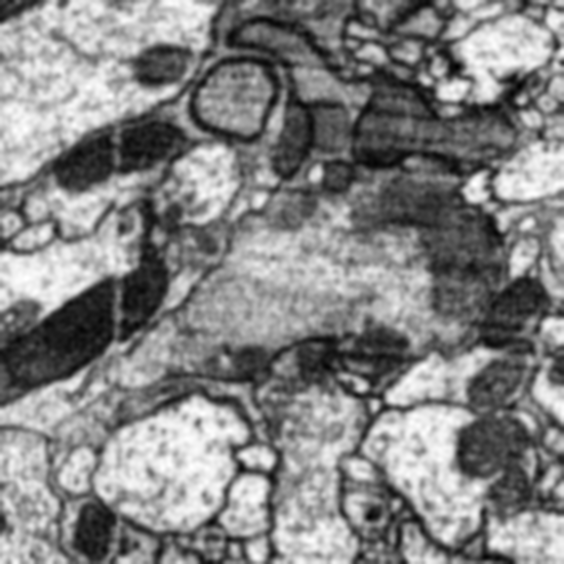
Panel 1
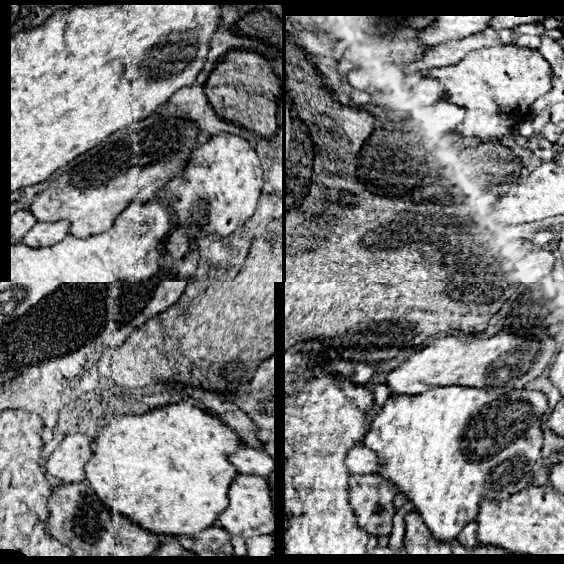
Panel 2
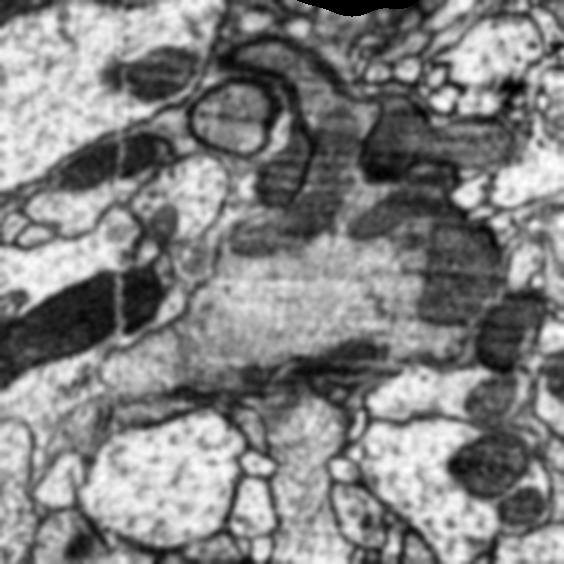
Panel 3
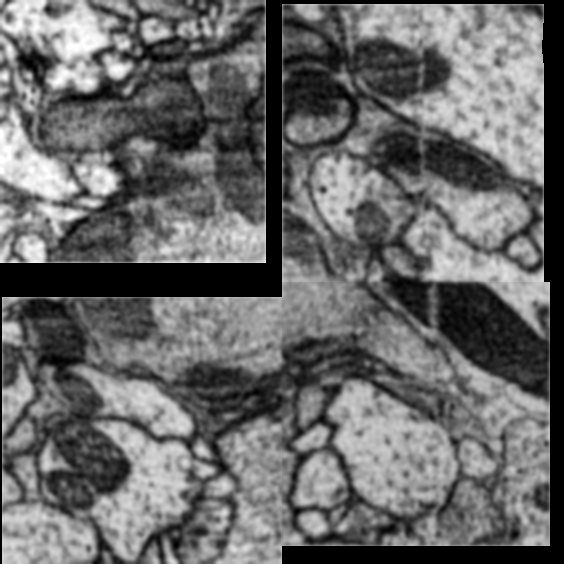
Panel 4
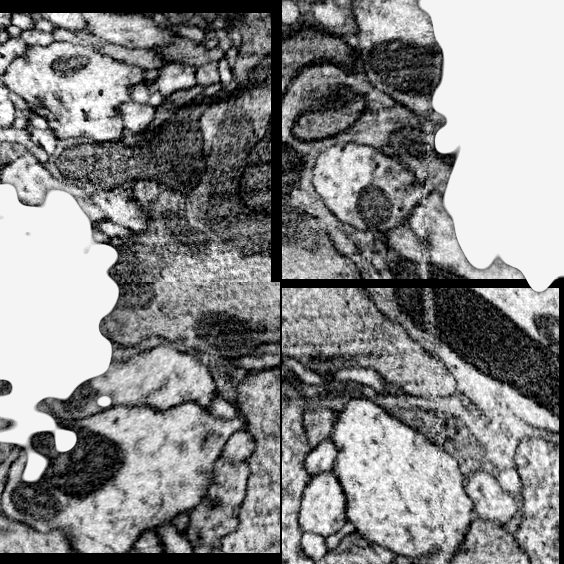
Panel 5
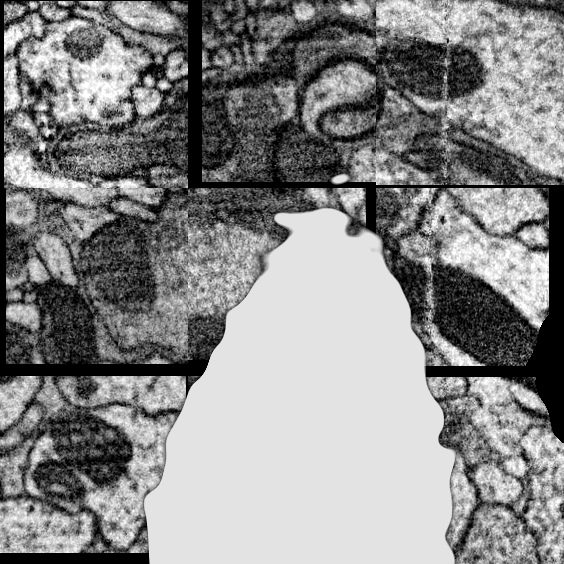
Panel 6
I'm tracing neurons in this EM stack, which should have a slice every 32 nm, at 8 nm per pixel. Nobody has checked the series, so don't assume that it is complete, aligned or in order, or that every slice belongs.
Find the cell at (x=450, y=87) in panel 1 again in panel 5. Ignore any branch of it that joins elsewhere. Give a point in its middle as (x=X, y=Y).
(x=136, y=118)

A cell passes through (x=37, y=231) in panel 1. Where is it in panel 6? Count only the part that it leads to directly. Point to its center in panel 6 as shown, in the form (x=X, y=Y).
(x=535, y=235)

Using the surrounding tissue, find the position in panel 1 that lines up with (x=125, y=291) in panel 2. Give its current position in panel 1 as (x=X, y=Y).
(x=129, y=301)

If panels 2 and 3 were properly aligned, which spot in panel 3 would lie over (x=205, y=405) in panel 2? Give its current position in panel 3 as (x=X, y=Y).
(x=227, y=408)

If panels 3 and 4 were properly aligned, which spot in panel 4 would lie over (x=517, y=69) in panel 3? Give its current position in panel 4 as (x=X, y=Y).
(x=25, y=40)

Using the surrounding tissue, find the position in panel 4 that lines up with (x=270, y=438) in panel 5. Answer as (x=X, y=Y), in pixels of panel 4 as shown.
(x=266, y=476)

